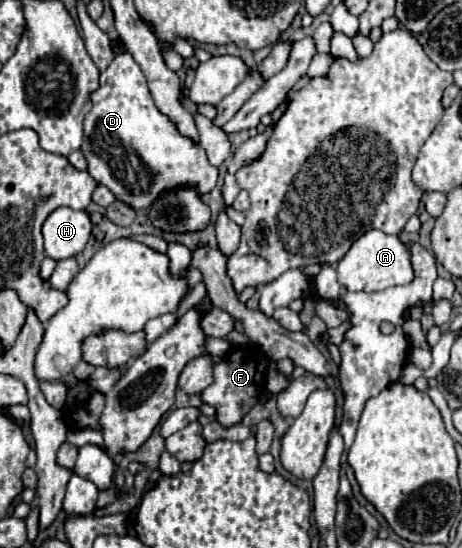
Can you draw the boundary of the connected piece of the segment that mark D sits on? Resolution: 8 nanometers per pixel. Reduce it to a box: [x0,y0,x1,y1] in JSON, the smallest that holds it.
[81,53,217,211]

